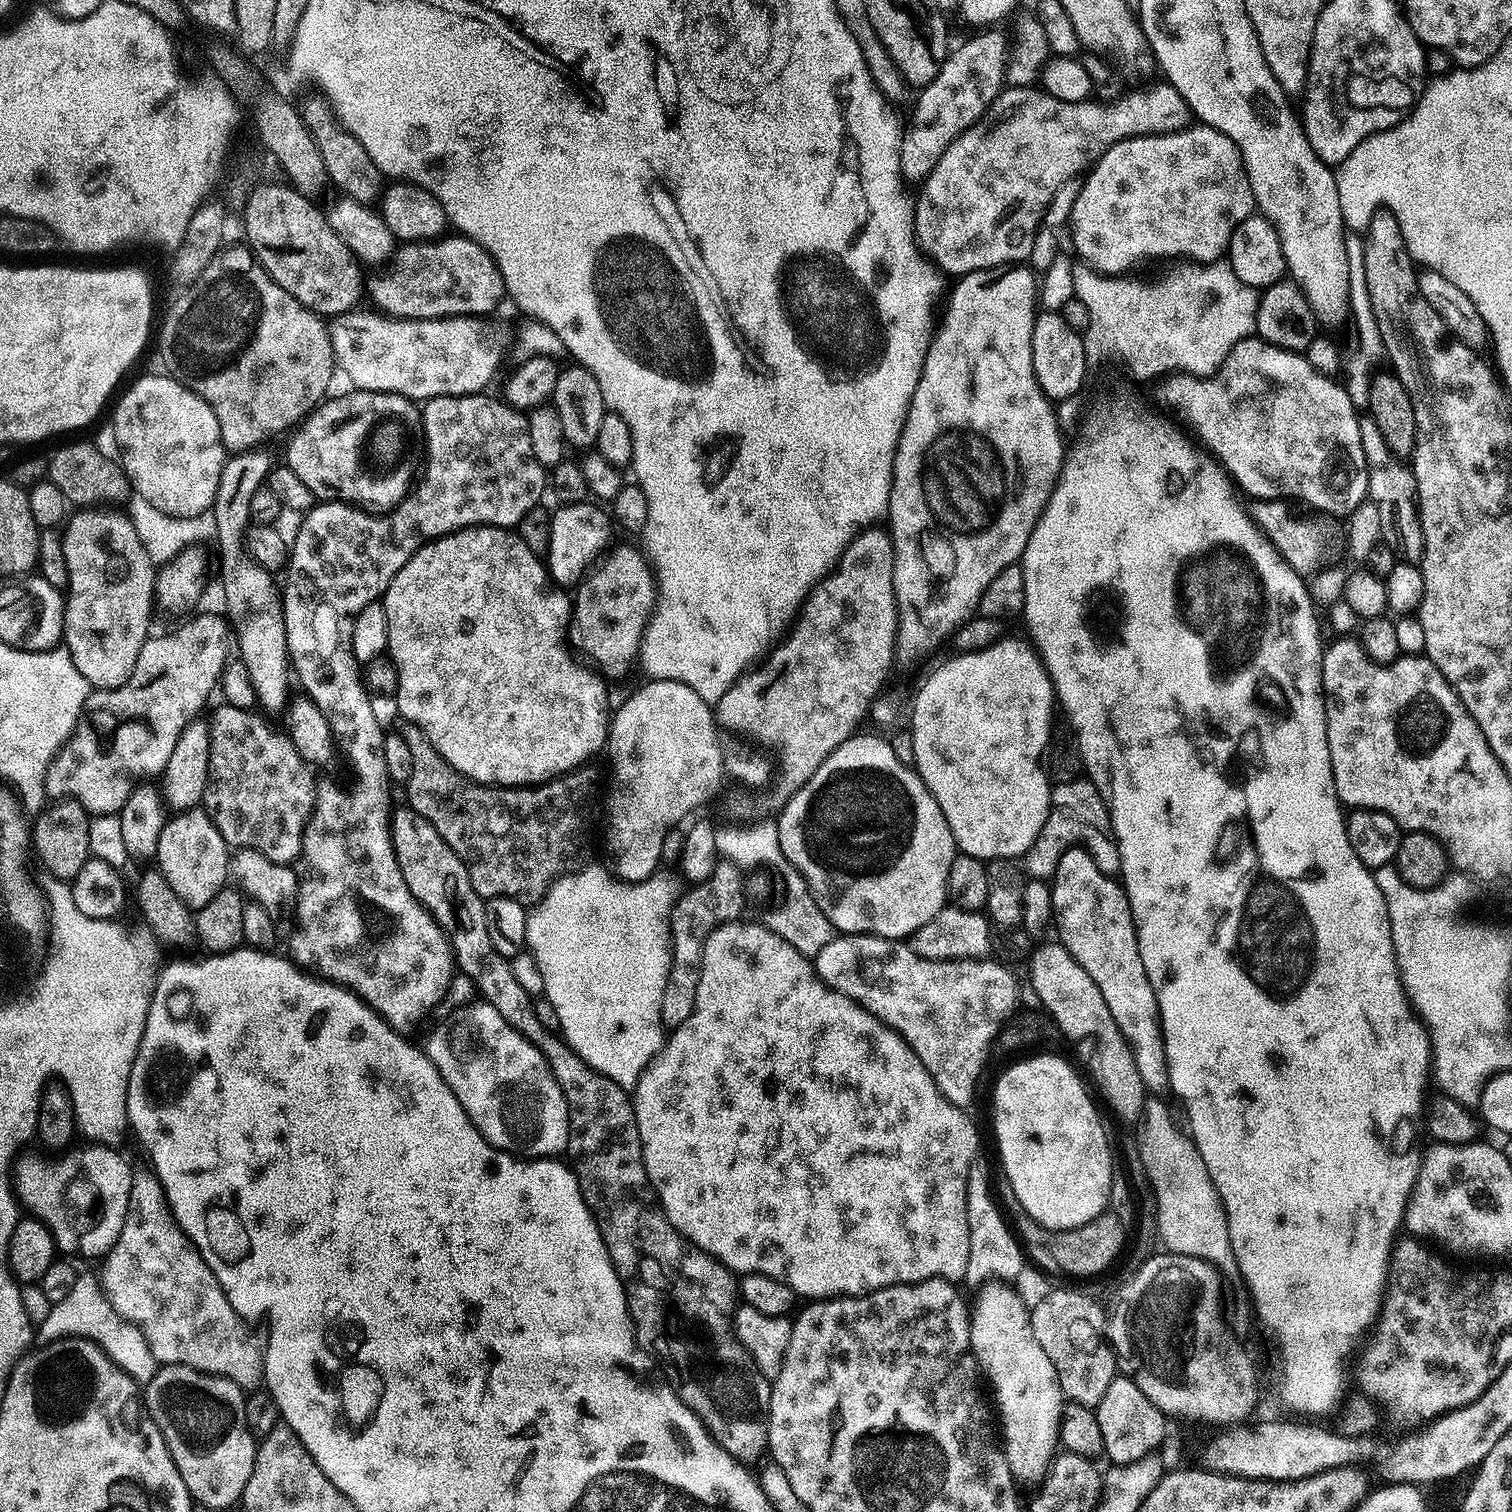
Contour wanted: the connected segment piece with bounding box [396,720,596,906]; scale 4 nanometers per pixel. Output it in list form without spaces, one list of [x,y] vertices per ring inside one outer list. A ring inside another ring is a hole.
[[[401,721],[397,732],[413,755],[414,765],[406,785],[407,803],[431,822],[442,838],[464,859],[470,882],[485,900],[495,896],[514,898],[525,906],[535,906],[548,893],[548,887],[565,872],[574,872],[589,859],[588,843],[596,824],[596,776],[589,770],[567,772],[545,784],[505,788],[480,784],[454,770],[436,750],[426,734],[413,723]]]

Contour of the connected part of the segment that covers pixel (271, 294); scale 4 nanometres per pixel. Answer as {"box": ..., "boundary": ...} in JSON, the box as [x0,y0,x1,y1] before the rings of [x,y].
{"box":[158,246,336,454],"boundary":[[[241,246],[241,248],[228,248],[225,247],[222,252],[222,256],[225,256],[224,264],[228,268],[236,268],[236,272],[232,272],[229,276],[212,276],[209,275],[207,278],[201,278],[199,280],[191,281],[183,289],[184,292],[180,297],[177,298],[176,301],[173,302],[172,305],[168,308],[168,313],[164,316],[164,321],[159,321],[158,324],[158,332],[160,328],[160,360],[164,363],[163,371],[167,373],[167,375],[171,376],[172,379],[177,380],[179,384],[185,384],[188,389],[190,389],[194,394],[198,394],[198,398],[202,398],[208,405],[210,406],[210,410],[214,410],[214,418],[218,418],[218,430],[220,431],[220,442],[224,445],[225,449],[229,453],[235,454],[237,452],[251,452],[253,450],[259,449],[261,446],[264,446],[264,443],[267,440],[272,440],[275,436],[280,436],[284,431],[287,433],[289,430],[295,429],[297,425],[301,423],[329,395],[328,392],[328,383],[332,380],[332,372],[334,373],[334,369],[336,368],[336,358],[332,354],[332,343],[330,342],[330,334],[328,333],[328,324],[325,323],[321,317],[317,316],[315,312],[310,311],[306,306],[302,306],[302,302],[298,302],[290,295],[286,290],[282,290],[282,286],[278,286],[278,282],[274,282],[274,278],[270,278],[270,274],[268,271],[260,265],[258,262],[254,262],[253,256],[254,253],[251,248],[247,246]]]}

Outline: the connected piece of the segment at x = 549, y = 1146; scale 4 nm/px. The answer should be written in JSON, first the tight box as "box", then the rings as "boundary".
{"box":[426,1002,568,1158],"boundary":[[[477,1002],[477,1004],[468,1004],[465,1008],[460,1008],[457,1012],[450,1013],[449,1016],[429,1034],[426,1051],[430,1062],[434,1062],[438,1074],[442,1074],[446,1086],[450,1086],[450,1090],[454,1090],[454,1098],[458,1098],[458,1102],[462,1102],[462,1110],[466,1110],[470,1122],[474,1122],[474,1126],[479,1130],[480,1135],[483,1136],[485,1140],[489,1140],[495,1148],[500,1148],[503,1152],[511,1152],[521,1158],[556,1158],[567,1149],[568,1103],[562,1094],[562,1090],[558,1086],[558,1082],[554,1078],[554,1074],[550,1070],[550,1066],[546,1062],[546,1058],[527,1038],[522,1034],[518,1034],[518,1030],[514,1030],[514,1026],[510,1026],[510,1022],[506,1022],[506,1018],[502,1018],[502,1014],[498,1014],[498,1010],[494,1010],[494,1006]]]}

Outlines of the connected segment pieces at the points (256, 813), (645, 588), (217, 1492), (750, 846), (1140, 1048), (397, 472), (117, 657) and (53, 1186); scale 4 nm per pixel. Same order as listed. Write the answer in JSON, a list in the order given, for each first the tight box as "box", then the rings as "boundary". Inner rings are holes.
[{"box":[202,703,317,865],"boundary":[[[221,703],[210,715],[210,766],[202,807],[214,822],[218,834],[233,849],[249,848],[266,854],[270,862],[291,865],[300,859],[304,827],[316,804],[317,785],[312,784],[313,769],[305,764],[296,747],[283,731],[275,732],[259,711]]]},{"box":[574,547,656,677],"boundary":[[[639,547],[616,548],[580,581],[574,592],[574,640],[605,677],[624,676],[640,655],[640,643],[656,607],[656,578]]]},{"box":[142,1364,257,1508],"boundary":[[[166,1364],[157,1367],[154,1378],[150,1378],[148,1384],[142,1388],[142,1408],[146,1413],[147,1419],[151,1423],[158,1426],[158,1430],[162,1434],[162,1438],[168,1447],[170,1458],[174,1462],[174,1466],[178,1466],[178,1474],[182,1474],[182,1482],[186,1482],[186,1490],[192,1495],[193,1501],[197,1505],[200,1504],[204,1508],[228,1508],[232,1503],[239,1501],[243,1497],[246,1490],[246,1482],[250,1482],[250,1470],[254,1470],[254,1458],[256,1457],[257,1437],[252,1435],[250,1426],[246,1426],[246,1402],[244,1397],[245,1389],[240,1388],[234,1382],[230,1382],[221,1376],[211,1376],[205,1372],[194,1370],[190,1366],[182,1366],[181,1364]]]},{"box":[717,820,834,958],"boundary":[[[763,820],[749,823],[747,826],[732,826],[736,828],[717,827],[717,853],[732,864],[741,866],[770,864],[776,868],[781,882],[784,883],[784,897],[781,898],[780,905],[766,917],[767,926],[770,930],[774,930],[774,934],[778,934],[778,938],[786,938],[786,942],[790,942],[794,950],[798,950],[803,956],[814,958],[822,950],[822,946],[826,946],[834,938],[832,923],[830,918],[826,918],[826,914],[822,914],[802,874],[782,854],[782,846],[776,829],[777,821]],[[760,822],[761,824],[756,824]]]},{"box":[1050,847,1168,1094],"boundary":[[[1081,847],[1067,848],[1050,881],[1054,930],[1059,943],[1094,978],[1094,986],[1102,994],[1118,1030],[1132,1046],[1138,1074],[1142,1074],[1145,1089],[1152,1094],[1164,1094],[1168,1087],[1168,1063],[1164,1053],[1164,1035],[1160,1025],[1158,998],[1150,978],[1146,978],[1146,966],[1142,966],[1142,954],[1138,954],[1138,938],[1132,917],[1128,895],[1121,881],[1098,870],[1094,858]]]},{"box":[286,390,424,514],"boundary":[[[348,390],[345,396],[334,396],[325,399],[291,433],[293,436],[288,444],[286,466],[294,470],[294,474],[306,482],[306,486],[310,486],[317,501],[339,500],[363,508],[366,512],[387,514],[413,491],[418,476],[412,444],[421,443],[424,434],[421,405],[409,396],[393,392]]]},{"box":[62,510,157,690],"boundary":[[[96,510],[77,511],[77,516],[75,513],[67,521],[62,532],[64,553],[68,559],[69,583],[64,602],[62,644],[67,648],[74,666],[78,666],[82,678],[86,678],[89,686],[96,690],[107,690],[122,686],[128,681],[130,674],[134,674],[138,650],[142,650],[142,646],[148,641],[148,623],[152,620],[152,608],[154,612],[157,569],[138,540],[127,515],[119,516],[116,512],[110,512],[114,510],[94,511]]]},{"box":[10,1142,134,1258],"boundary":[[[84,1142],[81,1148],[76,1147],[69,1147],[63,1154],[17,1155],[10,1168],[10,1183],[19,1207],[52,1231],[52,1241],[61,1253],[72,1258],[100,1258],[122,1234],[134,1168],[120,1150],[107,1144]]]}]

